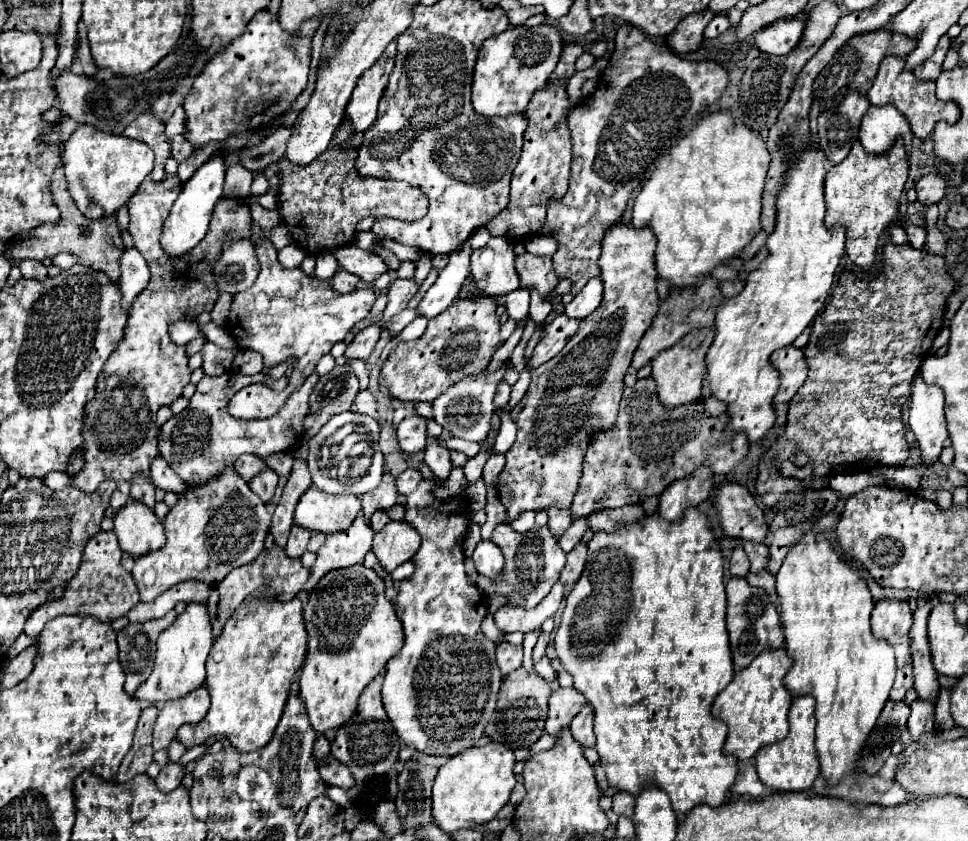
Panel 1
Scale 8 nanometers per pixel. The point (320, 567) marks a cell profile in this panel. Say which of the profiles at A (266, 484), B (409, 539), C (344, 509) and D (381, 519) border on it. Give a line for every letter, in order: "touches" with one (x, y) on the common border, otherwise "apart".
A: apart
B: touches (372, 540)
C: touches (343, 529)
D: touches (371, 526)

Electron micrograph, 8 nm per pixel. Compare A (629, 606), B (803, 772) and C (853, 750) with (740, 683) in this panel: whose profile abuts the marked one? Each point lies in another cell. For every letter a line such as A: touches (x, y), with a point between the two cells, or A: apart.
A: touches (724, 722)
B: touches (785, 735)
C: touches (787, 672)

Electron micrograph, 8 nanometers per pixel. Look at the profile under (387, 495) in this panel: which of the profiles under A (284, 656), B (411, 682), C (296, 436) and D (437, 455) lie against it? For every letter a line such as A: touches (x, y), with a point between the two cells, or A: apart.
A: apart
B: touches (396, 487)
C: apart
D: apart

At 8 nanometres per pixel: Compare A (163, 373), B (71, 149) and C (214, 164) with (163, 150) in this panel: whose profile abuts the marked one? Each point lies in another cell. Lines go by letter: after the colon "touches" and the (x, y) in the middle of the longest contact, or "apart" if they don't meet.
A: touches (156, 180)
B: touches (148, 147)
C: apart

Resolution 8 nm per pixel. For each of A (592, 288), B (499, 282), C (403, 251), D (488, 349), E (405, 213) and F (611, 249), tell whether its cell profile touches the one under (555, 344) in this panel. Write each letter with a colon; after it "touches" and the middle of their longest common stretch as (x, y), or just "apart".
A: touches (571, 317)
B: apart
C: apart
D: apart
E: apart
F: touches (560, 350)

